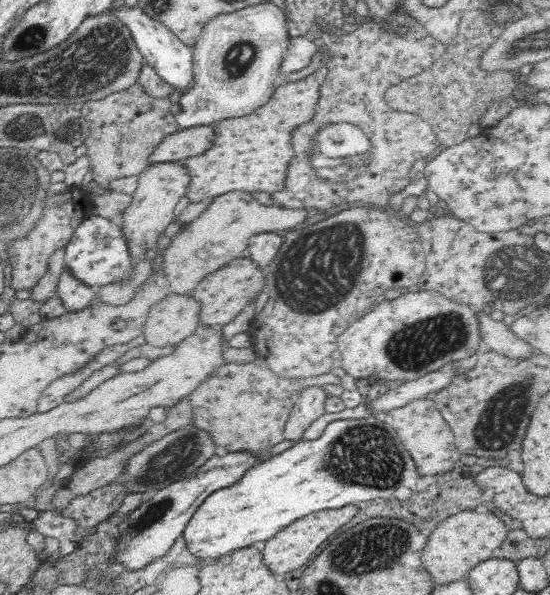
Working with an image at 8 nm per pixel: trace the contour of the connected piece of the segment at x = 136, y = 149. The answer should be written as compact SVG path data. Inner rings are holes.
M137 81L121 91L113 91L103 99L82 103L80 115L89 122L89 135L84 141L90 159L92 177L103 191L111 191L113 180L137 176L148 167L151 154L169 135L179 131L171 98L152 97Z

